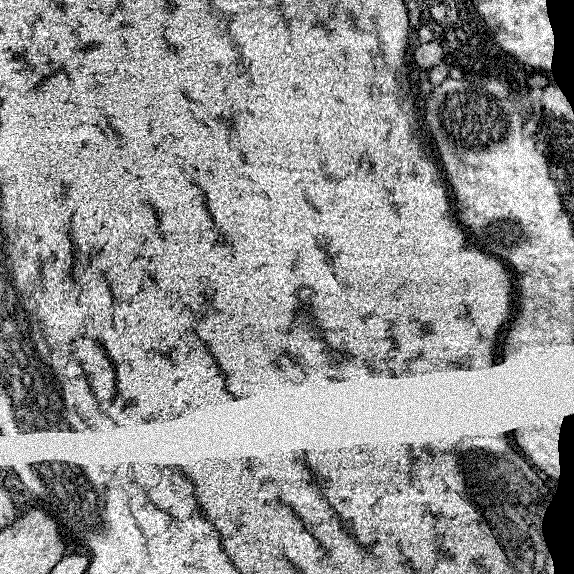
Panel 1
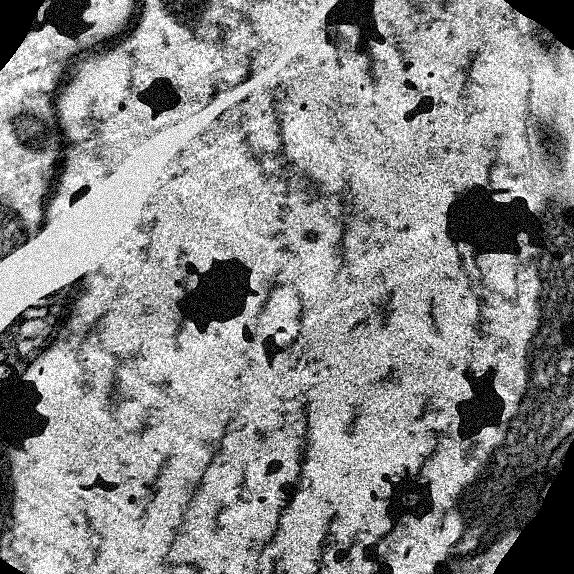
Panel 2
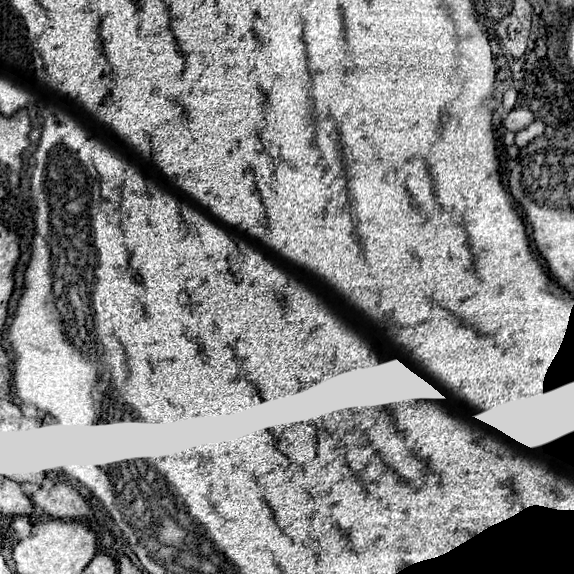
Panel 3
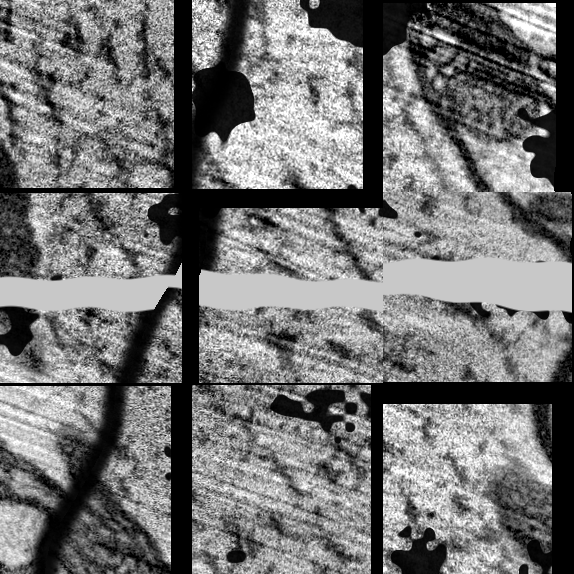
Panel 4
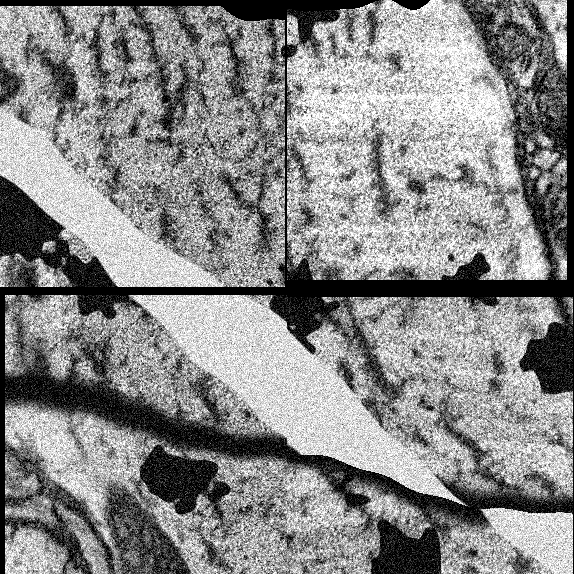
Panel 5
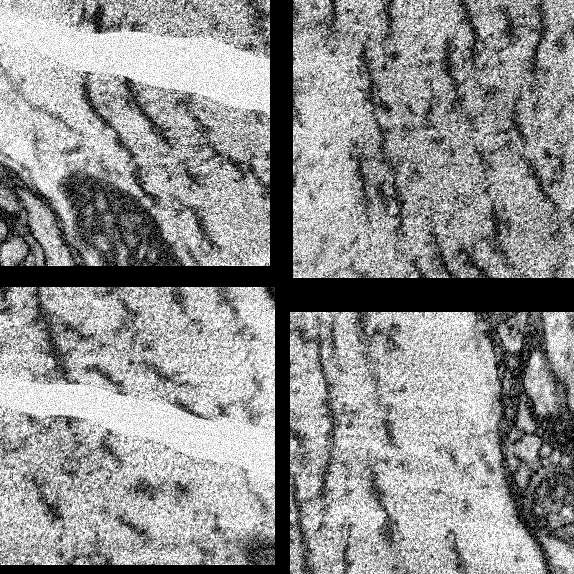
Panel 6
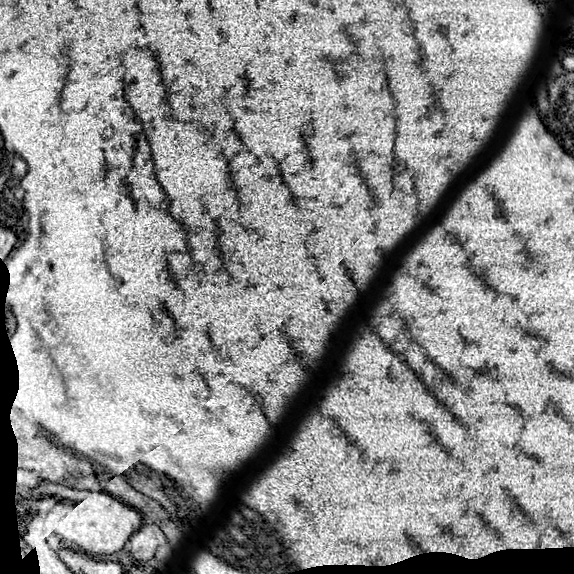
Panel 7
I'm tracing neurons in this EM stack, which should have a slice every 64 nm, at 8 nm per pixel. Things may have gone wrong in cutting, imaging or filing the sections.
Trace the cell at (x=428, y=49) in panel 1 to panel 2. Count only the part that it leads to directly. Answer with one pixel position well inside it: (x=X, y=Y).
(x=30, y=328)

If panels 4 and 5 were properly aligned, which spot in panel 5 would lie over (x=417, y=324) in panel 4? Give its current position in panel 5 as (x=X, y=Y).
(x=484, y=431)

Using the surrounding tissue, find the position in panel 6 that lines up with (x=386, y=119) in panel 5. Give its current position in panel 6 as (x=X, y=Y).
(x=371, y=384)

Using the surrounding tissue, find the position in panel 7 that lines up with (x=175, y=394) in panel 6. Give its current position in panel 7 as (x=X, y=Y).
(x=521, y=342)

